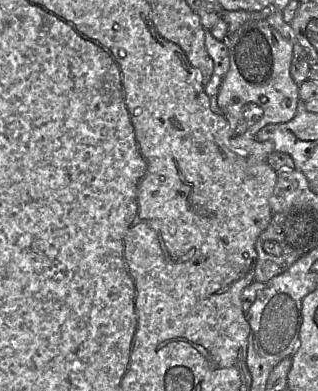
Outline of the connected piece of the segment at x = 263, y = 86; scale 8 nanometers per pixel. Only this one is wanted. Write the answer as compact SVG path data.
M250 20L228 35L230 68L225 75L217 103L228 122L228 146L251 161L266 161L274 150L272 141L257 141L255 135L268 124L290 121L297 112L299 86L291 76L293 42L264 20Z

